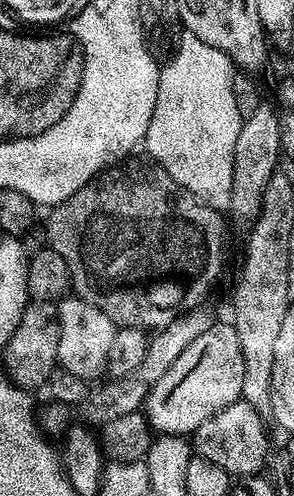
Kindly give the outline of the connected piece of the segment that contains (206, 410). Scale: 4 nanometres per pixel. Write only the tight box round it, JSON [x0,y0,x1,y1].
[146,323,244,437]

